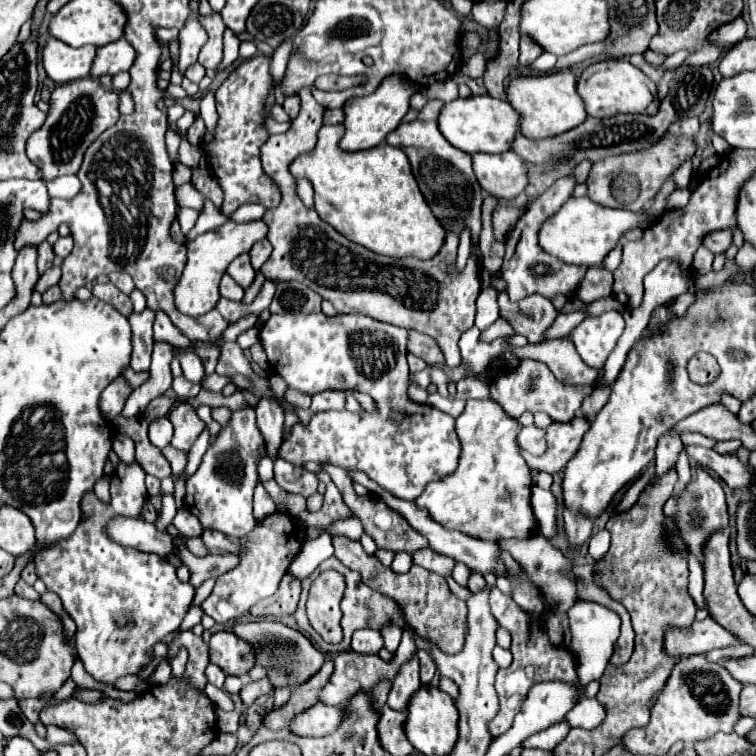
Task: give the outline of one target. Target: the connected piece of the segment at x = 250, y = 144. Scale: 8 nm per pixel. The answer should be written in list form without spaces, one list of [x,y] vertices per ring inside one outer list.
[[[263,54],[243,60],[215,92],[219,120],[213,130],[213,140],[205,144],[205,150],[211,156],[211,168],[223,190],[221,212],[227,216],[249,202],[259,202],[267,208],[275,208],[281,202],[281,192],[263,172],[259,160],[259,148],[269,138],[265,128],[265,100],[269,96],[269,90],[273,88],[269,66],[271,60]]]

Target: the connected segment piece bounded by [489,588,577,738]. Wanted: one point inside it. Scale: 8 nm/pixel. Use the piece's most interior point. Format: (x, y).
(535, 658)

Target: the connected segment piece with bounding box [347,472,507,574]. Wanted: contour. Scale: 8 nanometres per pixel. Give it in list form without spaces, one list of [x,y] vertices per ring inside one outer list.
[[[347,472],[347,474],[349,474],[349,478],[351,478],[353,482],[365,486],[371,494],[377,494],[387,506],[393,506],[393,510],[397,510],[399,514],[405,514],[405,520],[407,520],[415,530],[421,530],[423,538],[429,540],[429,548],[433,548],[435,552],[445,554],[445,556],[449,556],[449,558],[453,558],[453,560],[461,560],[461,562],[465,562],[471,570],[477,570],[479,574],[485,574],[485,572],[489,572],[489,570],[493,570],[495,574],[507,574],[507,568],[505,568],[503,564],[495,562],[495,556],[497,556],[497,552],[499,552],[497,542],[491,542],[491,540],[479,540],[479,538],[461,534],[459,530],[445,530],[439,522],[433,522],[433,518],[429,518],[429,514],[425,514],[425,510],[413,506],[413,502],[401,502],[399,498],[391,498],[391,496],[387,494],[387,490],[381,490],[381,486],[377,486],[375,482],[369,482],[369,478],[367,478],[365,474],[361,474],[361,472],[357,472],[357,474]]]

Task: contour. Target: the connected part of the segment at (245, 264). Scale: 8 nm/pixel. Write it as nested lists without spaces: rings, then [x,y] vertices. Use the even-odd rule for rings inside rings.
[[[241,254],[241,256],[237,256],[237,258],[229,264],[227,274],[229,274],[239,286],[249,288],[251,282],[255,280],[255,276],[257,276],[257,270],[253,270],[253,266],[251,266],[251,262],[249,262],[249,254]]]

